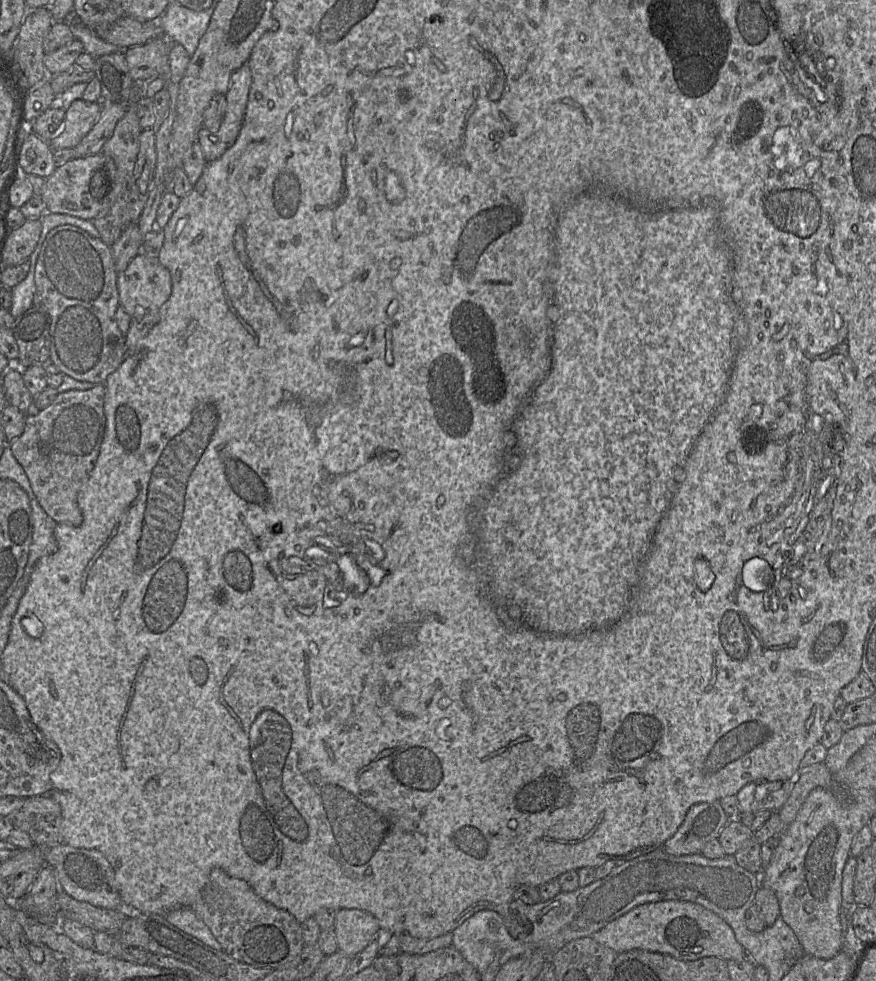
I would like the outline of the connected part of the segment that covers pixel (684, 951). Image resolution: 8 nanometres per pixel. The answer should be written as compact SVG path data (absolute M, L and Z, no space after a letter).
M667 900L639 905L591 937L617 953L641 949L688 961L709 956L719 957L725 961L748 958L746 950L737 941L729 924L711 910L688 901Z

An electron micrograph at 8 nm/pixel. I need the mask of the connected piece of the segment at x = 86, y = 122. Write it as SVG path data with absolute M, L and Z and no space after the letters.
M82 98L74 100L65 111L61 130L49 141L52 149L77 146L97 122L101 108L101 102L87 102Z

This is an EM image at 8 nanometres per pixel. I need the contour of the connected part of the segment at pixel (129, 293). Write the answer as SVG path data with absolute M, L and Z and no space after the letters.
M137 254L125 270L118 273L117 288L120 304L131 319L142 323L156 324L160 319L160 309L171 293L172 281L169 271L160 263L157 255Z

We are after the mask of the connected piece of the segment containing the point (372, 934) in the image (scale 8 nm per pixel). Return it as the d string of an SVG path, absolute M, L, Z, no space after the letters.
M339 909L335 914L334 933L338 950L353 958L380 936L379 921L359 909Z

